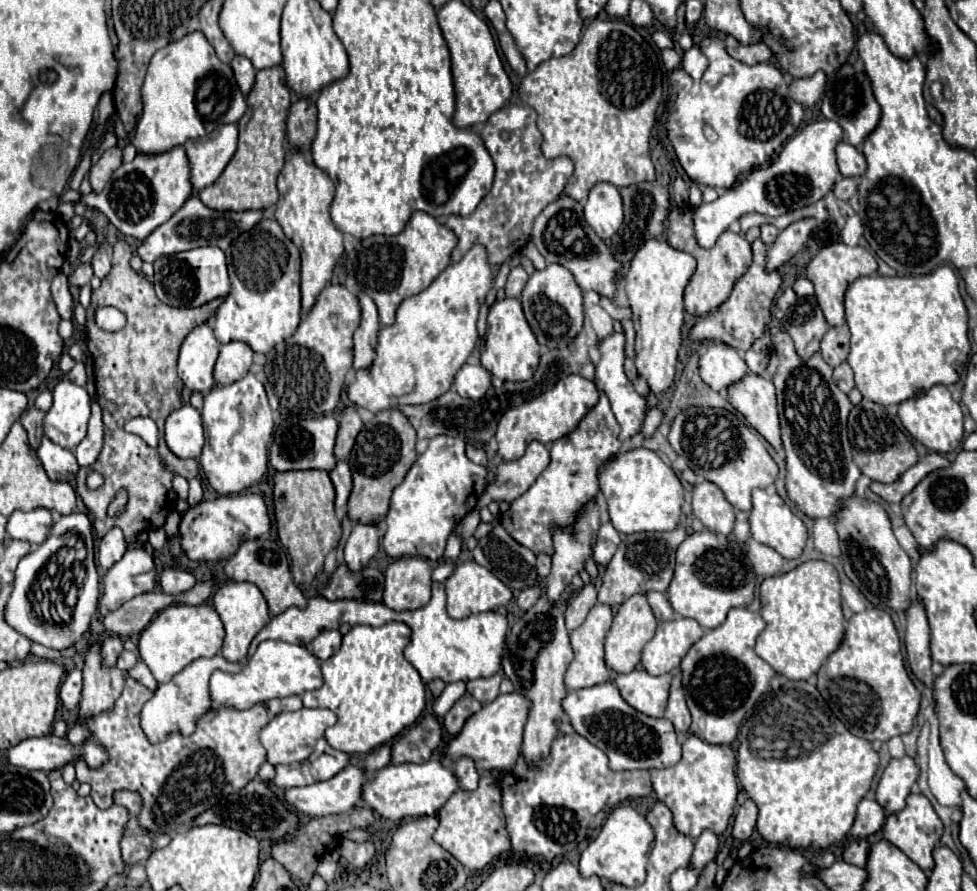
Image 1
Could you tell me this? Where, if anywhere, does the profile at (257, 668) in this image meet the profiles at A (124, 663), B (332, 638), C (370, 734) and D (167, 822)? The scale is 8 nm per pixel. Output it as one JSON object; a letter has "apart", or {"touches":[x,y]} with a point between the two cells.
{"A":"apart","B":{"touches":[314,654]},"C":{"touches":[321,684]},"D":{"touches":[238,709]}}

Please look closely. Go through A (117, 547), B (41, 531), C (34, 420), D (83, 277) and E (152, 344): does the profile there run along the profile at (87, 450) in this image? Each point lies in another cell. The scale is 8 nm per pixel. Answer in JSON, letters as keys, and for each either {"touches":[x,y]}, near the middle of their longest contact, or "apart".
{"A":"apart","B":"apart","C":"apart","D":"apart","E":{"touches":[102,435]}}

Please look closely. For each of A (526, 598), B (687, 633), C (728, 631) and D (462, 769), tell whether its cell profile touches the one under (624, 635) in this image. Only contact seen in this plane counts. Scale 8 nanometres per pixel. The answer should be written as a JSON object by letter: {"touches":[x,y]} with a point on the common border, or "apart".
{"A":"apart","B":{"touches":[646,643]},"C":"apart","D":"apart"}

